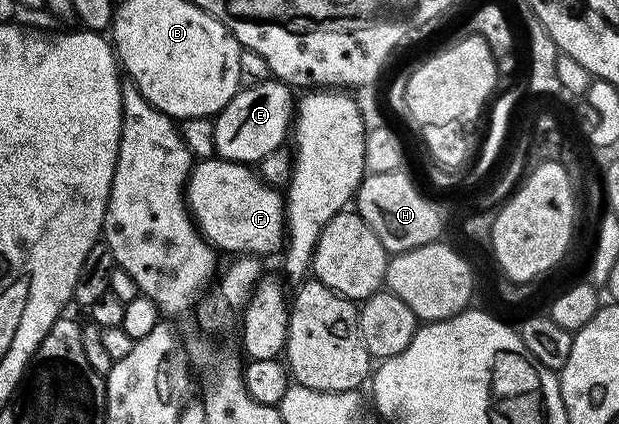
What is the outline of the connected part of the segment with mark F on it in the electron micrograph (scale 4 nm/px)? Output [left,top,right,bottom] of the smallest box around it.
[186,158,286,258]

